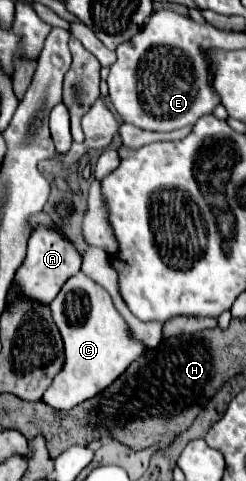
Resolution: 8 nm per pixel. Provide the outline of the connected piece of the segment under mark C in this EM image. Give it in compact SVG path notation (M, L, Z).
M84 273L72 275L62 285L50 311L64 341L64 365L42 397L42 401L52 409L68 411L104 391L136 357L140 357L140 353L144 353L144 347L130 339L128 327L114 309L108 293Z

